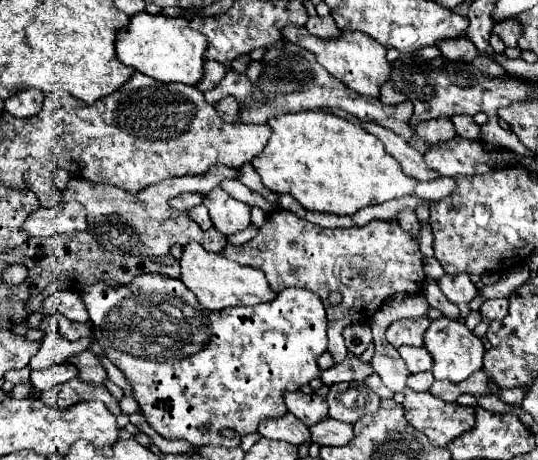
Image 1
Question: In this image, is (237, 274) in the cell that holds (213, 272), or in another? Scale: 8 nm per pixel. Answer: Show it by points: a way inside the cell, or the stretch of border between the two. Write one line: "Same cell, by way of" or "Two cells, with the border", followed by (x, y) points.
Same cell, by way of (224, 273)

